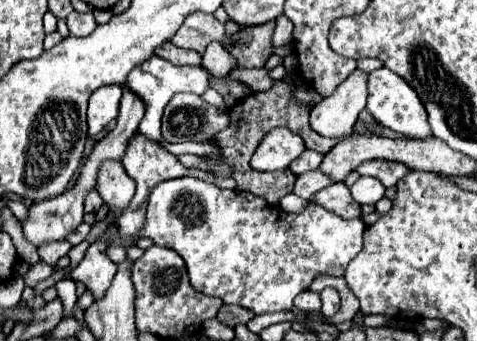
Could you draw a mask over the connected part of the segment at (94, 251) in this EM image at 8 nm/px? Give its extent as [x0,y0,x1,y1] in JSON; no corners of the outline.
[65,240,117,302]

